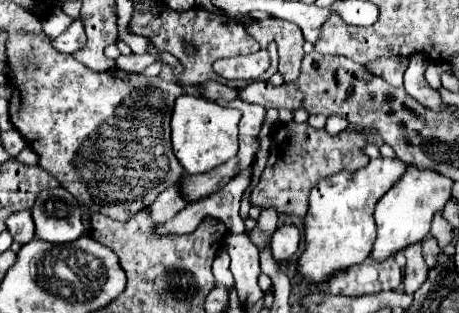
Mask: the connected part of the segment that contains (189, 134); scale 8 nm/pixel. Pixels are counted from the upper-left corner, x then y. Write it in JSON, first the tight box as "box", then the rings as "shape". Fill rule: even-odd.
{"box":[171,95,241,173],"shape":[[[181,95],[175,101],[173,107],[173,119],[171,119],[171,141],[173,141],[173,153],[183,165],[185,173],[207,173],[231,157],[237,155],[239,143],[237,143],[237,121],[241,119],[241,113],[231,107],[221,107],[213,101],[205,101],[197,95]]]}

